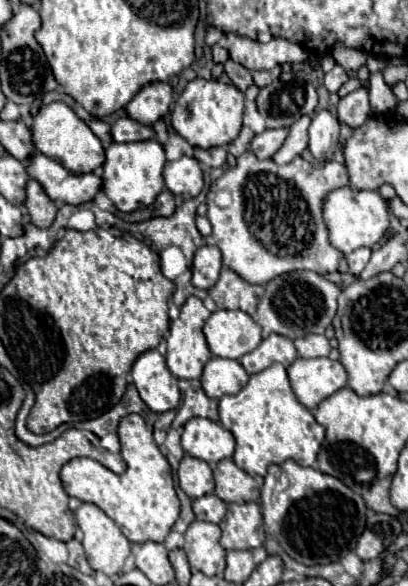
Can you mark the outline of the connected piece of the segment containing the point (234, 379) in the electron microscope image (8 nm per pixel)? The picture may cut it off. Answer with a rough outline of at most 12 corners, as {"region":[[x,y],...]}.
{"region":[[213,357],[201,375],[211,399],[247,385],[239,361]]}

